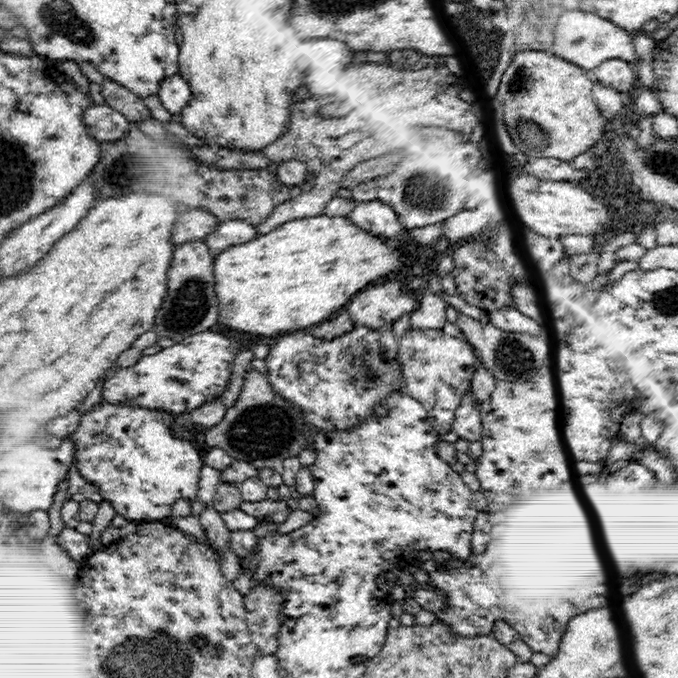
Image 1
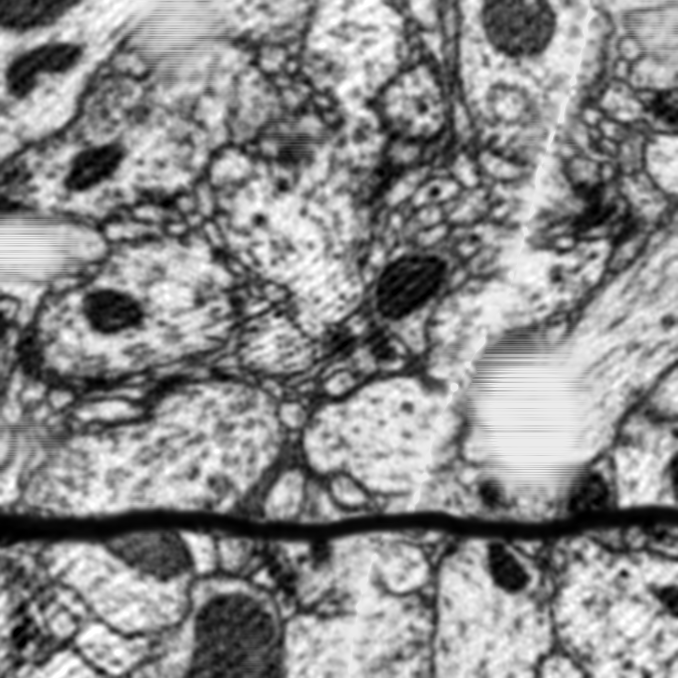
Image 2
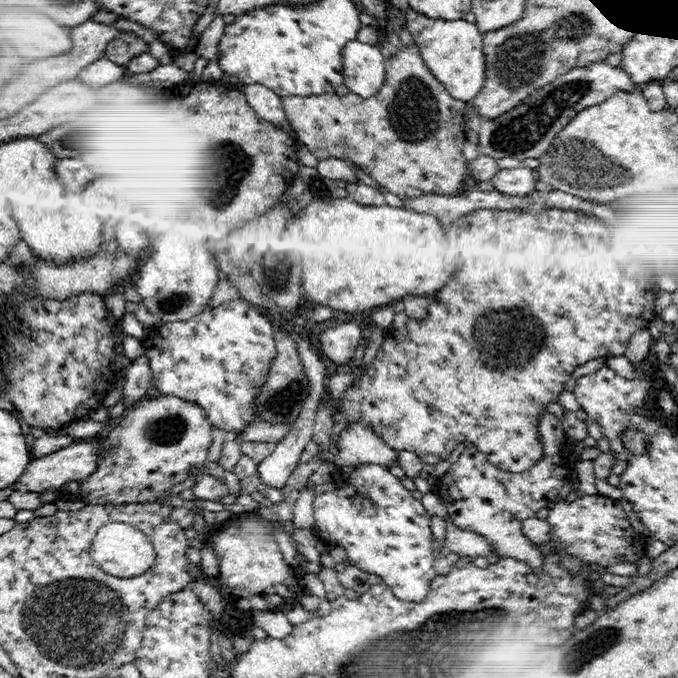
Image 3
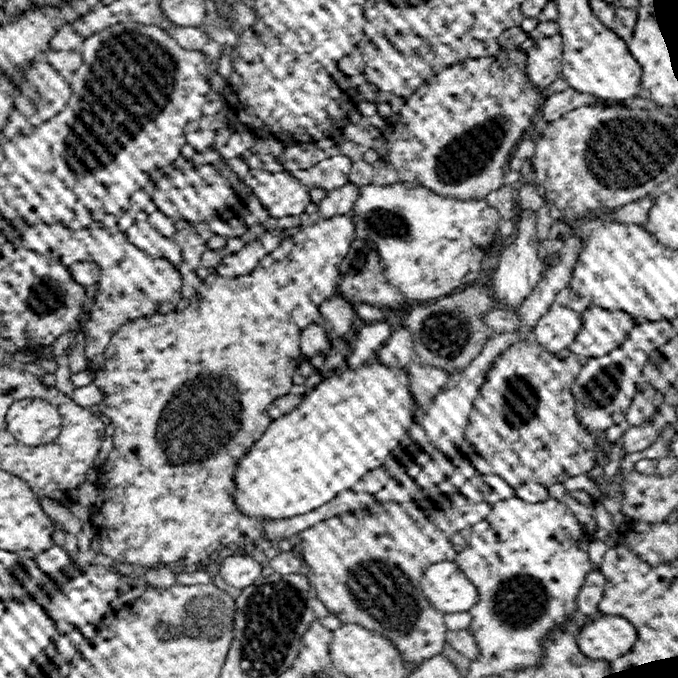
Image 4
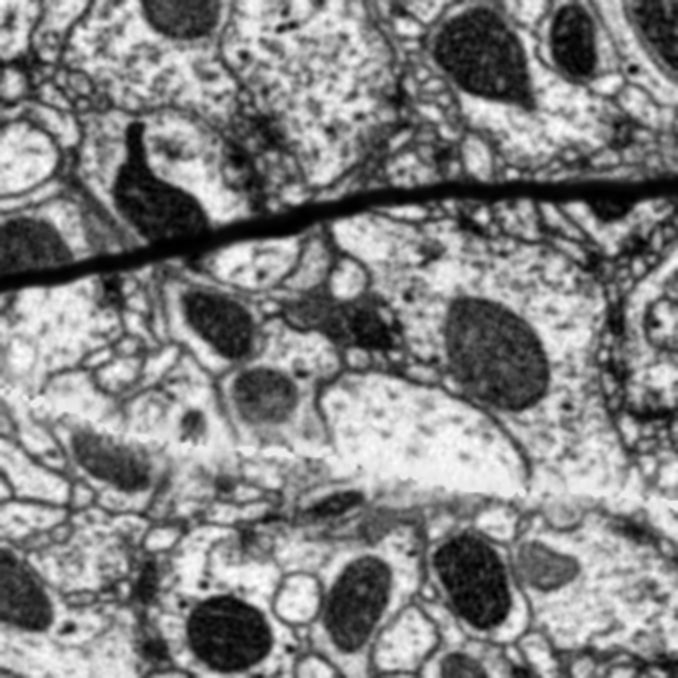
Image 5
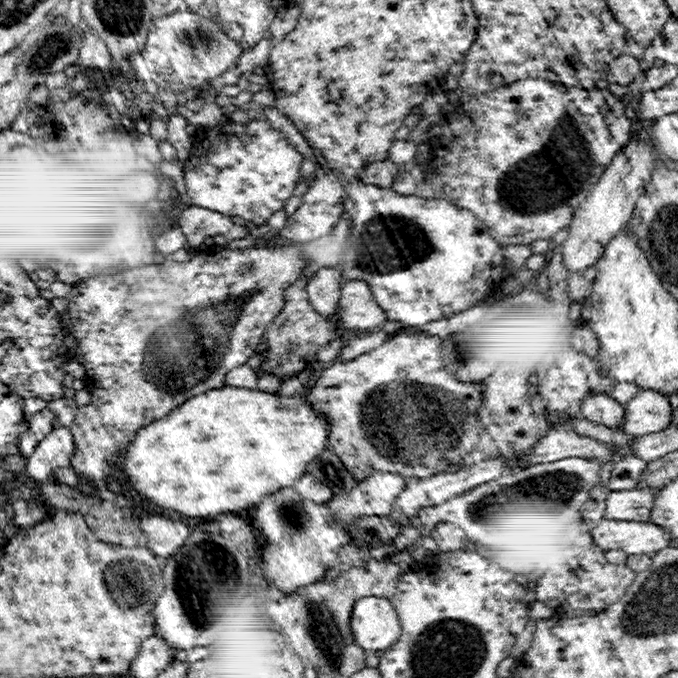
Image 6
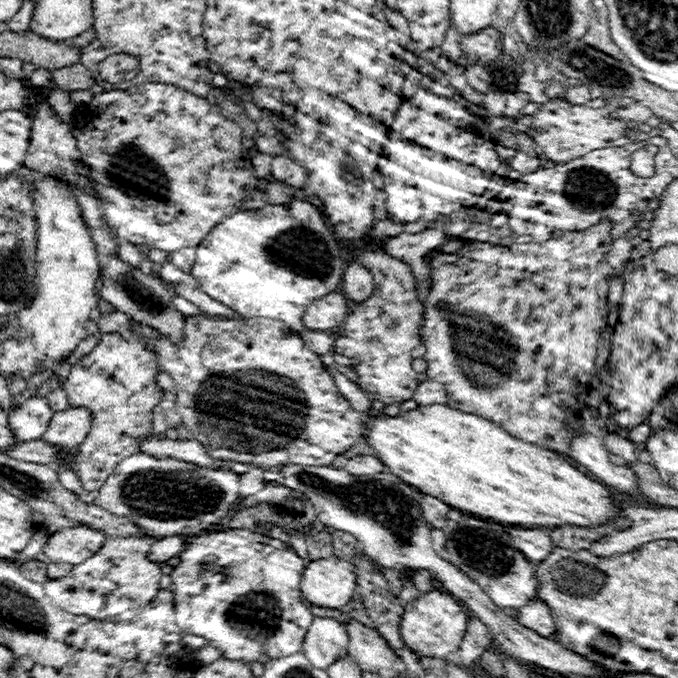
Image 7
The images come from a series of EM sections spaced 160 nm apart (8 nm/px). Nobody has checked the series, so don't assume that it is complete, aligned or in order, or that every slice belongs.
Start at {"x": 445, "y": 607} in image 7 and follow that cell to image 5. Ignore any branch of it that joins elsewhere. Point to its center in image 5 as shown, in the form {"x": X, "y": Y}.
{"x": 411, "y": 639}

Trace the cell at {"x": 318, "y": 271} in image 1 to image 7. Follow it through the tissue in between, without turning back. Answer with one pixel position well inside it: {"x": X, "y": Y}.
{"x": 465, "y": 461}

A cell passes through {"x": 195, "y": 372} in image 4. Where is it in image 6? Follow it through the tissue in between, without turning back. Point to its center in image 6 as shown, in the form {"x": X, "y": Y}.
{"x": 157, "y": 333}

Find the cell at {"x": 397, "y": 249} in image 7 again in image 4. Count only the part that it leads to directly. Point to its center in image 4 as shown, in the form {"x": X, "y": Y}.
{"x": 140, "y": 233}

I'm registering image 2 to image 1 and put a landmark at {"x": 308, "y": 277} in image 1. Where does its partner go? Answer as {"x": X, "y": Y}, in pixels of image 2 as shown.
{"x": 393, "y": 428}

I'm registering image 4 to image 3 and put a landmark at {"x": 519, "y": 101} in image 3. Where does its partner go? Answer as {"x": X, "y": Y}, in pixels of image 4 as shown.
{"x": 295, "y": 644}

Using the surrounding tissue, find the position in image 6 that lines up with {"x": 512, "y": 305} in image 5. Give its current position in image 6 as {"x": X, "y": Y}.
{"x": 169, "y": 316}

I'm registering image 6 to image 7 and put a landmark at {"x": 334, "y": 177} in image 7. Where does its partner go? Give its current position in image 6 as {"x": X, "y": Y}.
{"x": 346, "y": 175}

